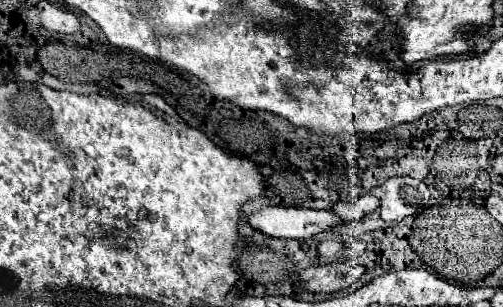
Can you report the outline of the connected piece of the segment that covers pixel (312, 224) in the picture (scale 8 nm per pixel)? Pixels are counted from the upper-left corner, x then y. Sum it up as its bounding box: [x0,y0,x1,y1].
[249,208,343,238]

